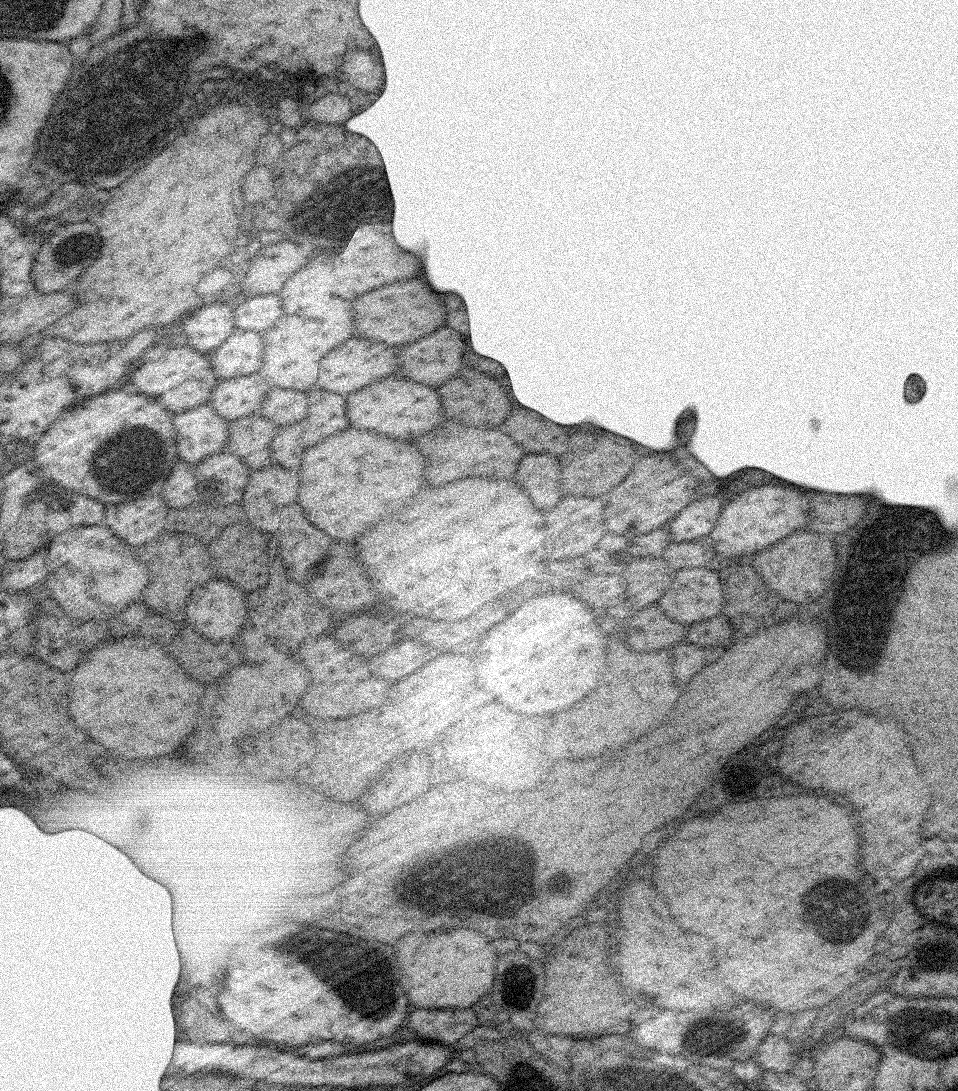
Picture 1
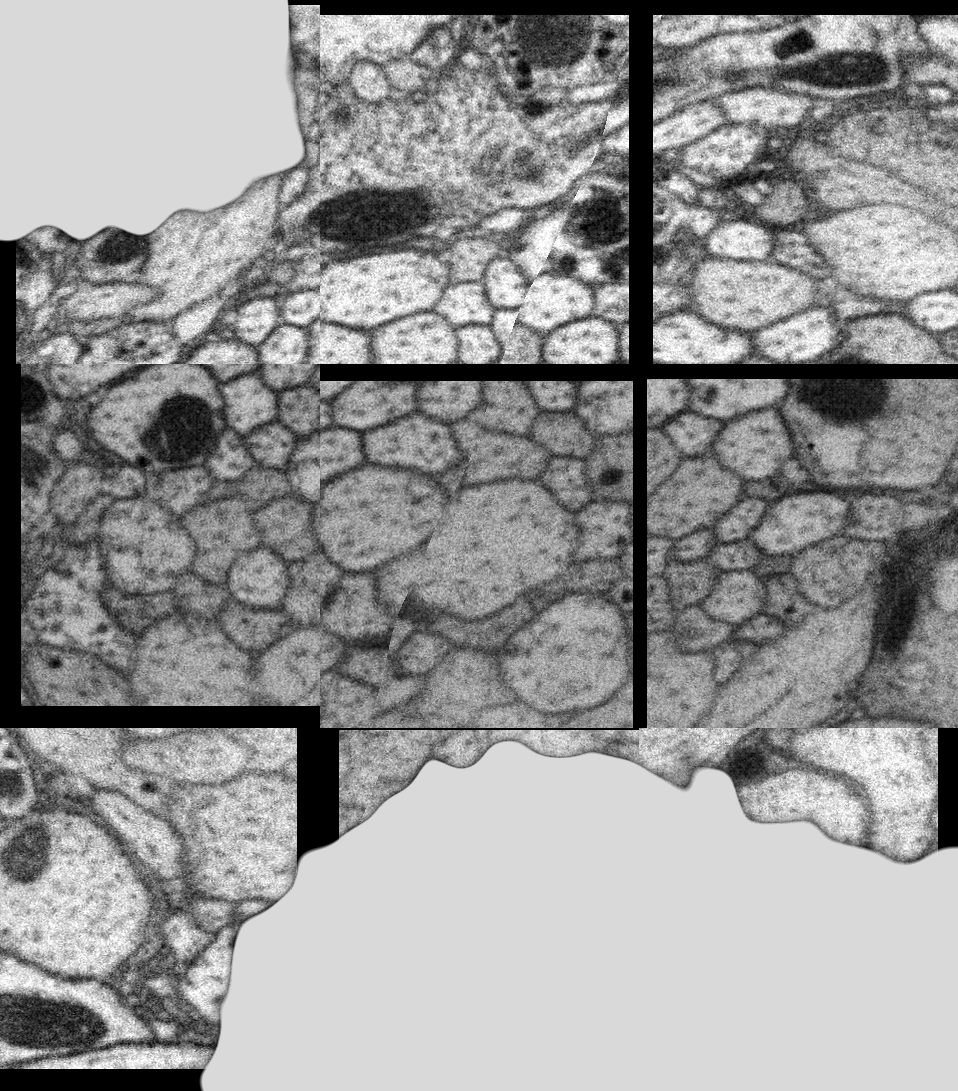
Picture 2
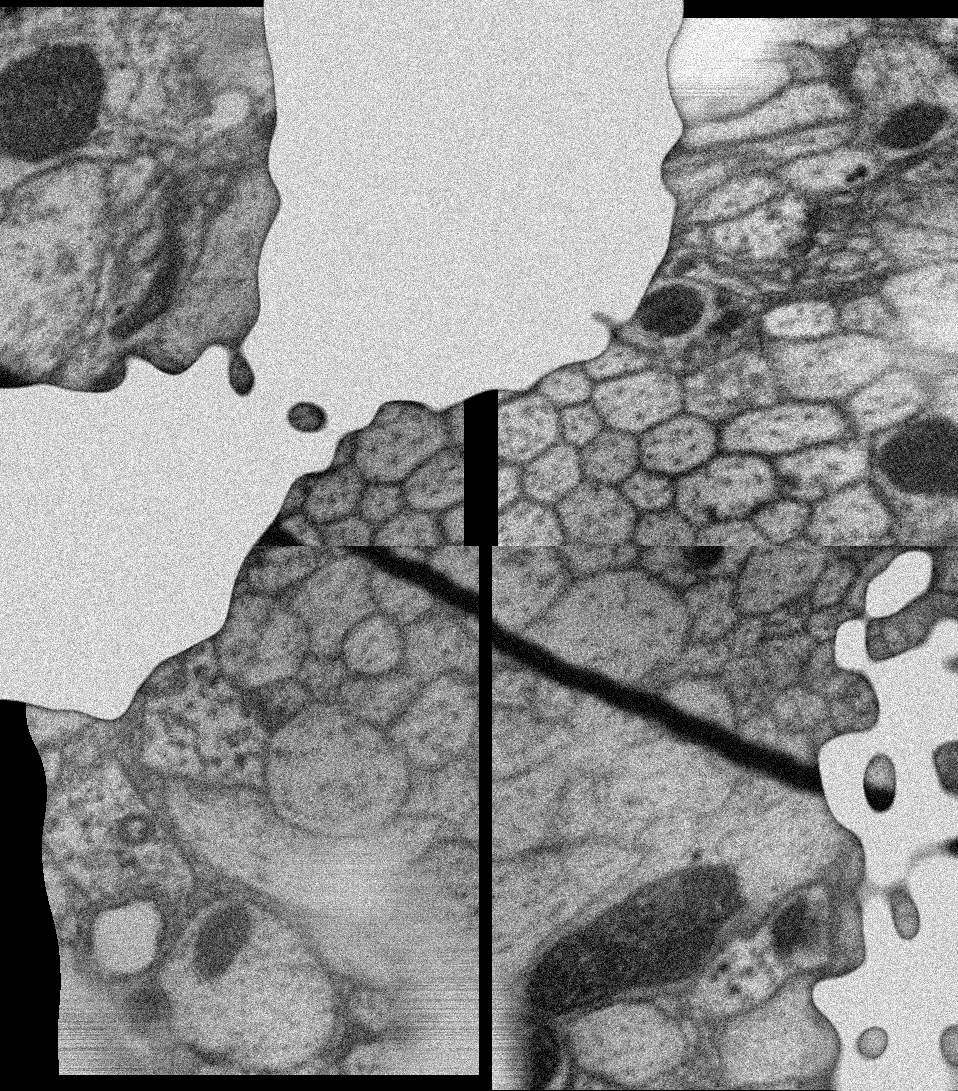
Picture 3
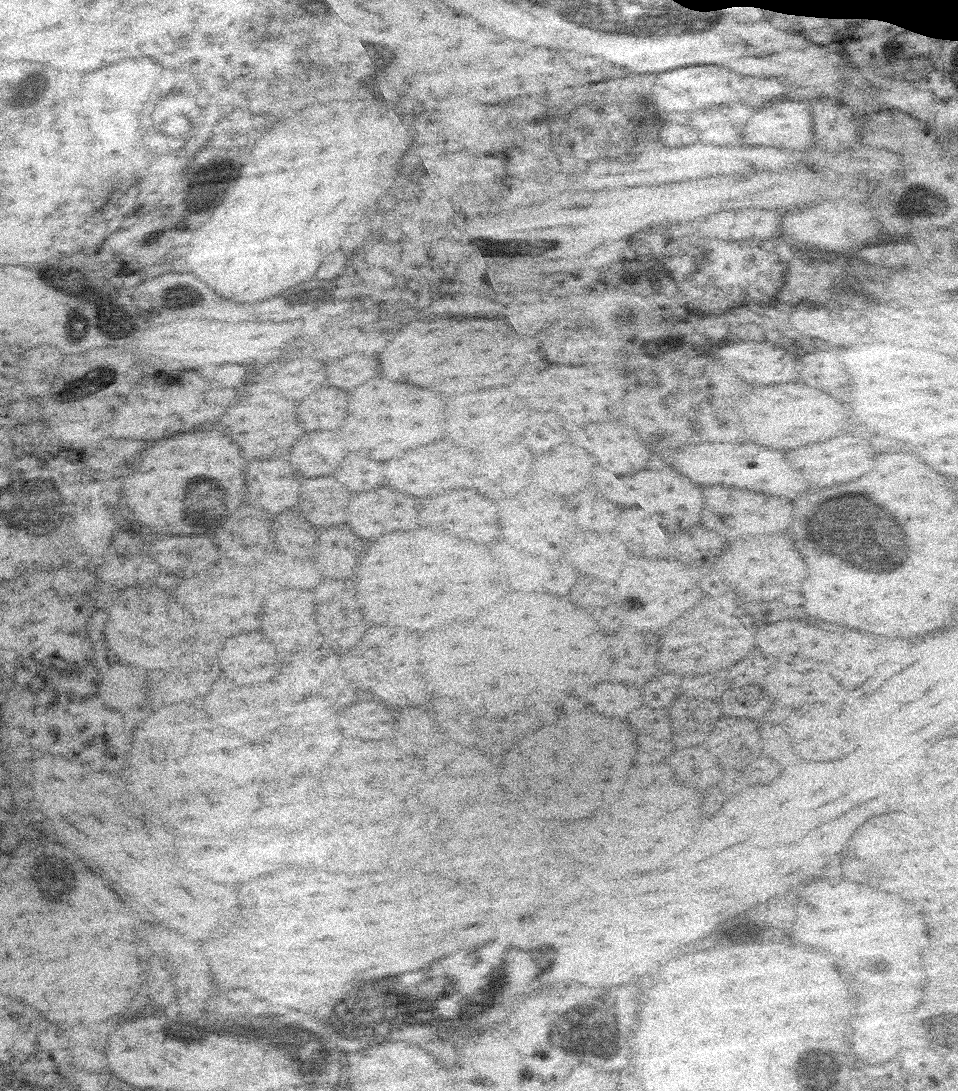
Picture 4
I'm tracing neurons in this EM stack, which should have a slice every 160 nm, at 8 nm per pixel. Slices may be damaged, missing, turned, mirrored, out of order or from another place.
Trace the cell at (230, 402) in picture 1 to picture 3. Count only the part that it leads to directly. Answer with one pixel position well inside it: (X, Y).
(336, 495)

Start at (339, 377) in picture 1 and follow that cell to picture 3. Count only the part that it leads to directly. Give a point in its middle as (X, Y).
(453, 477)

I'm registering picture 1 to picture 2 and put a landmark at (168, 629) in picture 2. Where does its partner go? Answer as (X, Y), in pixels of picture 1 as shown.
(130, 658)

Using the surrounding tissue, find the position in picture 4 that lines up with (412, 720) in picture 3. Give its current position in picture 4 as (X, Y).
(265, 739)

